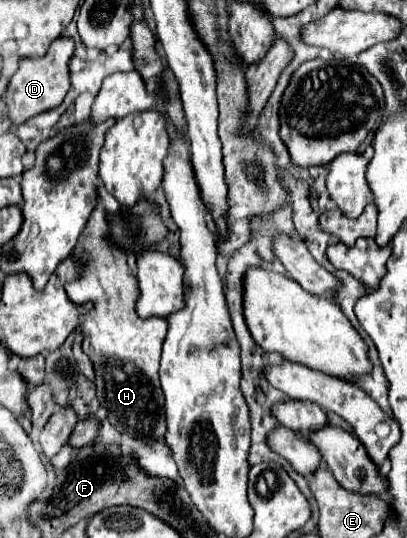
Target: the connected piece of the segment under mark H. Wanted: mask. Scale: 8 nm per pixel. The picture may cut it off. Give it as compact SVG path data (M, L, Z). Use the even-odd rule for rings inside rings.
M99 201L97 209L91 213L89 223L79 237L79 243L75 245L75 257L85 259L85 267L81 271L81 277L73 283L67 283L67 295L75 305L83 305L91 301L93 313L85 315L83 321L83 351L91 357L93 367L95 367L95 385L97 385L97 397L99 403L107 409L107 419L119 433L127 433L133 439L139 441L155 441L163 439L167 431L167 421L165 421L165 405L163 405L163 391L159 385L159 355L161 355L161 345L167 335L167 321L161 317L149 317L141 319L137 317L137 299L139 299L139 285L137 279L129 273L127 267L127 257L121 249L117 249L109 239L107 239L107 213L103 211L103 205Z

